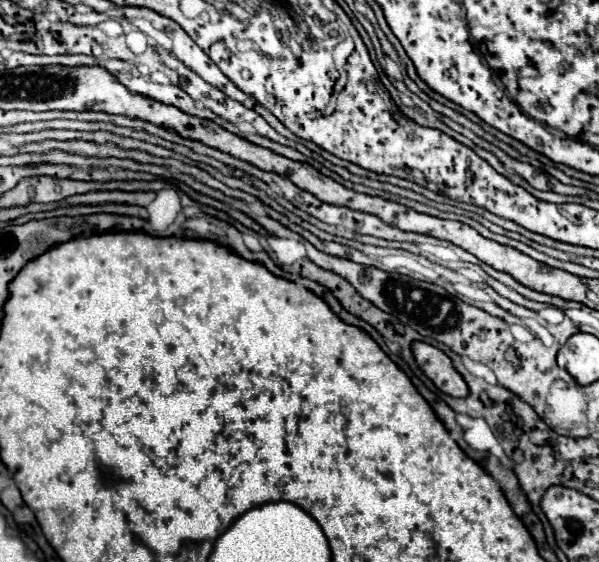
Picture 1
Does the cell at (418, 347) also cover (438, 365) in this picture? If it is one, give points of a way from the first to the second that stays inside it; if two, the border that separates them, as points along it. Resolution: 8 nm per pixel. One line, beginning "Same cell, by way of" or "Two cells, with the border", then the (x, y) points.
Same cell, by way of (437, 361)

